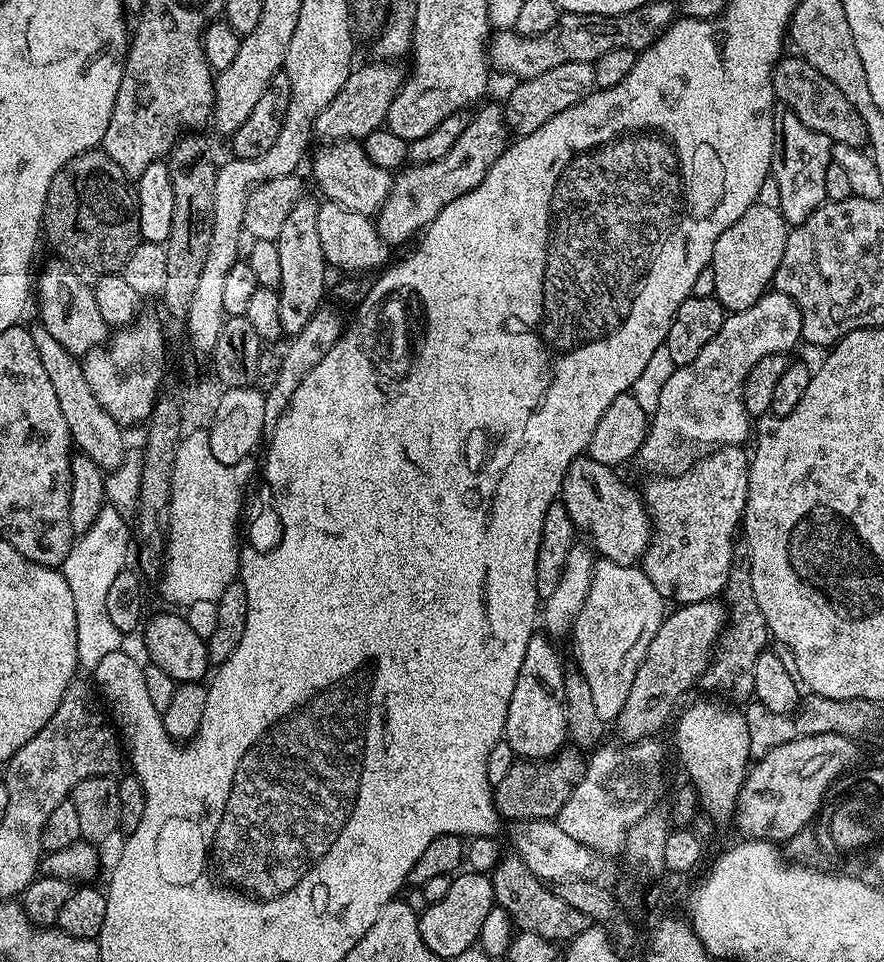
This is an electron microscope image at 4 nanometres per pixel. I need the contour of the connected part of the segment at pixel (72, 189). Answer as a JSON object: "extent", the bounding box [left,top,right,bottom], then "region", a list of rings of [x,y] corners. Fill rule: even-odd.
{"extent":[42,150,142,282],"region":[[[102,150],[83,152],[70,158],[70,162],[66,162],[50,182],[42,232],[46,240],[48,236],[49,246],[56,251],[53,253],[63,260],[66,266],[70,266],[70,270],[78,274],[78,278],[95,282],[103,276],[120,272],[126,258],[130,258],[130,254],[134,254],[134,250],[142,242],[133,181],[124,173],[122,166],[118,166],[118,162],[114,162],[114,158],[110,158]]]}

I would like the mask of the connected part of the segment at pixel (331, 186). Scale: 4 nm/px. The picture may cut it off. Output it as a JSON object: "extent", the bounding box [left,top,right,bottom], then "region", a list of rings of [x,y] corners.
{"extent":[312,140,393,217],"region":[[[342,140],[324,149],[312,160],[312,176],[324,200],[333,200],[363,216],[375,217],[392,189],[393,173],[375,165],[359,143]]]}

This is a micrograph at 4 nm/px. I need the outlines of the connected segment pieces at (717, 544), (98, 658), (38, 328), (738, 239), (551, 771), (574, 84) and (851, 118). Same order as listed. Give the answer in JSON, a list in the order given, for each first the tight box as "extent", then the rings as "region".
[{"extent":[642,446,750,606],"region":[[[740,446],[717,448],[709,451],[709,456],[697,459],[687,472],[679,472],[677,476],[657,476],[649,479],[649,484],[642,488],[648,517],[652,519],[652,537],[644,552],[642,567],[646,578],[654,582],[654,590],[658,590],[665,602],[676,606],[706,602],[717,599],[723,593],[730,576],[732,555],[738,543],[738,529],[744,519],[748,497],[750,456],[744,450]]]},{"extent":[62,506,130,670],"region":[[[106,506],[98,514],[98,518],[94,518],[94,526],[90,526],[90,530],[79,533],[75,537],[70,554],[66,558],[66,562],[62,565],[62,571],[66,582],[70,582],[70,594],[74,594],[74,618],[78,622],[78,646],[76,647],[76,662],[81,669],[88,668],[94,670],[98,666],[98,662],[102,662],[102,658],[106,658],[106,654],[114,654],[121,651],[122,634],[118,630],[118,626],[114,626],[114,622],[110,622],[110,614],[106,614],[106,594],[110,591],[110,586],[114,582],[114,578],[118,578],[120,572],[125,571],[127,560],[130,560],[130,552],[128,556],[128,532],[130,536],[130,524],[126,521],[125,513],[119,509]]]},{"extent":[30,322,126,474],"region":[[[36,322],[30,331],[34,338],[34,347],[38,349],[38,358],[50,382],[54,386],[54,395],[58,397],[58,407],[62,410],[62,418],[66,418],[66,426],[72,435],[73,445],[83,455],[94,458],[105,474],[123,464],[126,455],[124,448],[125,429],[100,405],[94,392],[90,390],[90,382],[86,382],[86,374],[81,357],[70,354],[62,342],[57,342],[43,324]]]},{"extent":[710,202,790,313],"region":[[[763,202],[752,204],[714,242],[714,254],[710,267],[714,270],[715,298],[729,313],[746,310],[746,306],[754,306],[758,298],[772,288],[772,279],[778,270],[778,262],[782,262],[782,250],[786,250],[786,238],[790,226],[784,221],[779,207]]]},{"extent":[493,746,586,822],"region":[[[574,746],[561,749],[548,761],[515,761],[502,782],[494,786],[493,804],[501,817],[510,822],[555,819],[583,778],[586,768],[585,755]]]},{"extent":[502,62,596,137],"region":[[[566,62],[566,66],[554,66],[554,70],[546,70],[546,74],[538,74],[538,78],[519,81],[515,86],[517,88],[509,94],[508,101],[503,101],[502,107],[504,109],[504,121],[508,124],[509,133],[522,137],[526,134],[534,134],[534,130],[538,130],[538,126],[550,122],[550,118],[554,118],[554,114],[562,114],[562,110],[570,110],[570,106],[582,102],[594,91],[596,83],[591,64]]]},{"extent":[772,55,868,148],"region":[[[791,55],[777,60],[772,68],[772,85],[777,101],[786,105],[803,124],[810,126],[810,130],[818,130],[818,134],[829,136],[833,144],[864,148],[868,143],[868,135],[858,110],[854,110],[854,106],[846,102],[842,90],[838,90],[838,86],[830,82],[830,78],[818,74],[818,70],[800,59],[799,55]]]}]

